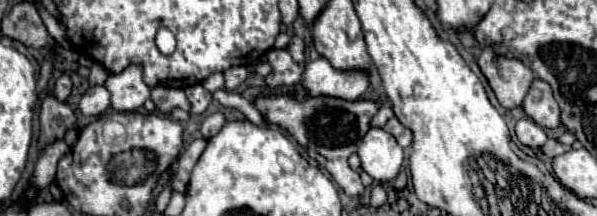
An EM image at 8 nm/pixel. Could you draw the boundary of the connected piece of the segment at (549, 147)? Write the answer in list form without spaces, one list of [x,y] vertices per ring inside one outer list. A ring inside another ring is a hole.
[[[549,138],[545,144],[543,144],[543,154],[545,156],[549,156],[549,158],[555,158],[555,156],[559,156],[559,154],[563,154],[563,152],[567,152],[567,150],[571,150],[571,146],[565,146],[565,144],[561,144],[561,142],[557,142],[557,140],[553,140],[553,138]]]

